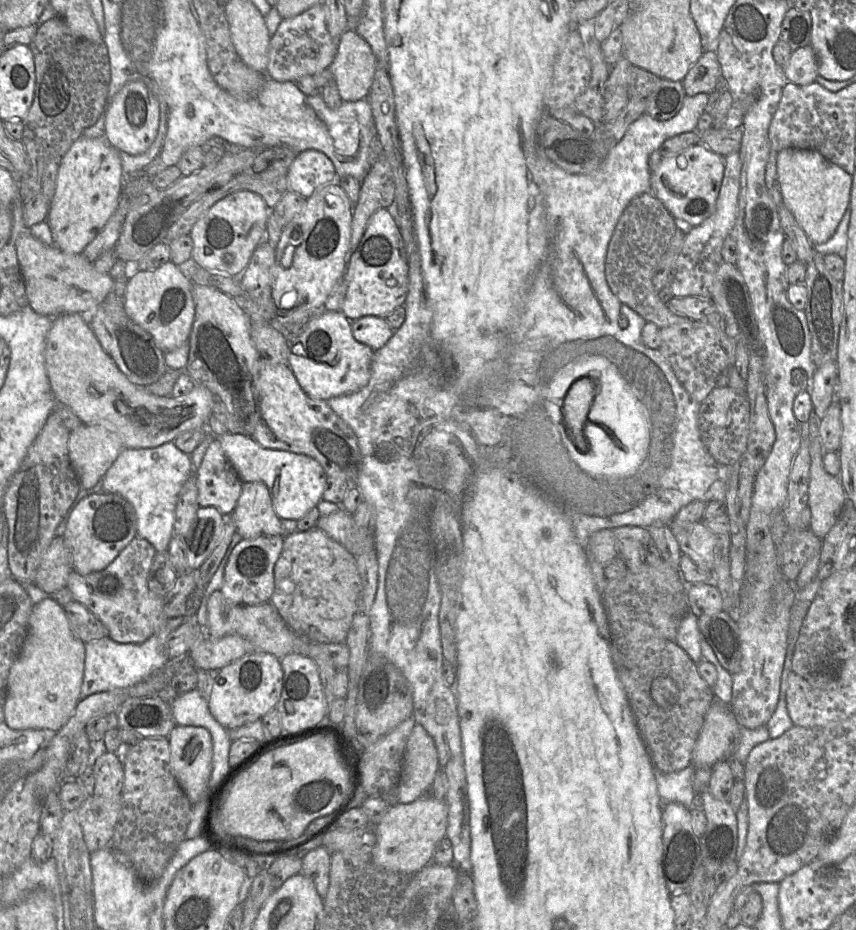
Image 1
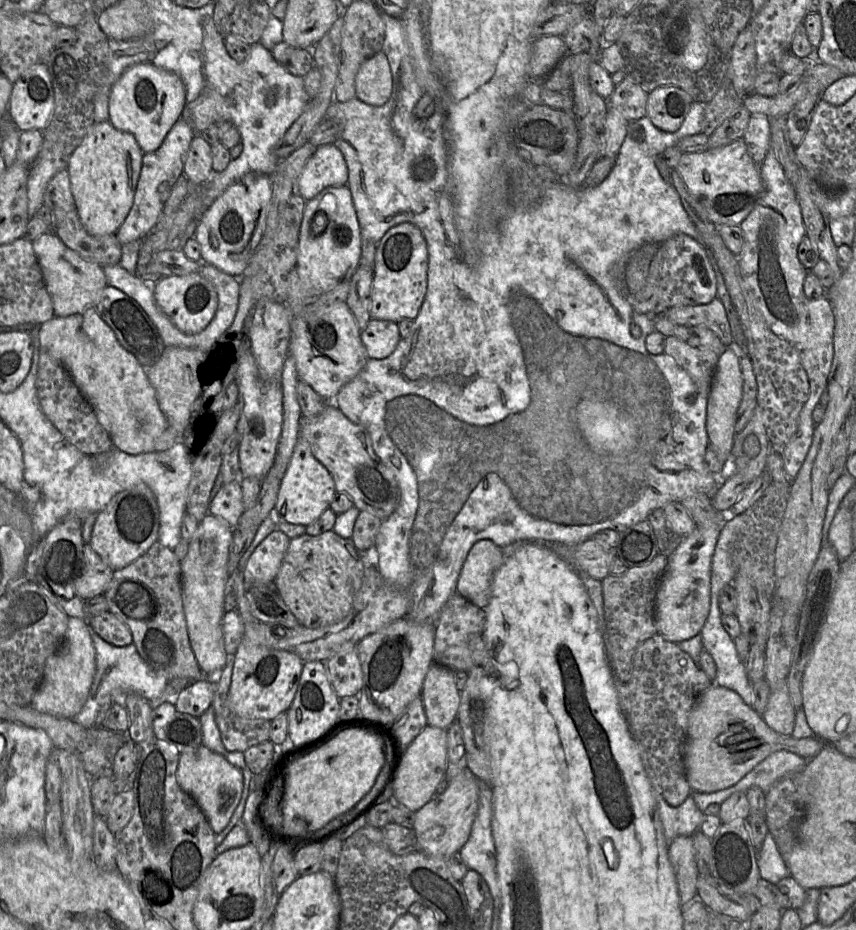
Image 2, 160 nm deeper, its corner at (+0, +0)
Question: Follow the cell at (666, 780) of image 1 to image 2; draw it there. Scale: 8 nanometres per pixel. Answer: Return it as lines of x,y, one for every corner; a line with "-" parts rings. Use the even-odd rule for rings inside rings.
653,784
652,788
667,845
675,837
692,836
699,830
704,813
697,807
691,795
679,806
671,806

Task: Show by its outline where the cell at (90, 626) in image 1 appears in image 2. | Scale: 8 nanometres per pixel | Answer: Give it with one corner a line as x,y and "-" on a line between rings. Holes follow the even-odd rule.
110,612
90,616
86,623
92,631
109,644
124,647
133,642
129,628

